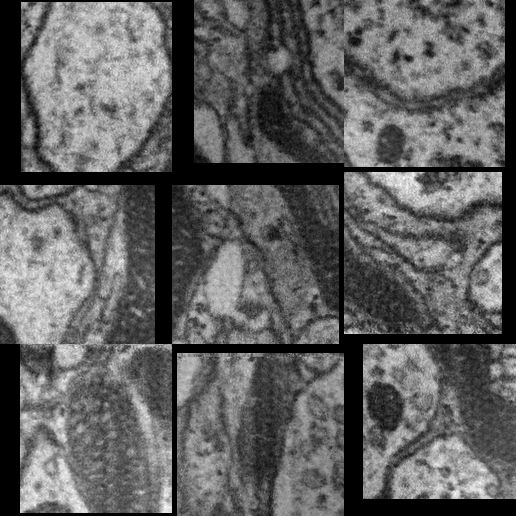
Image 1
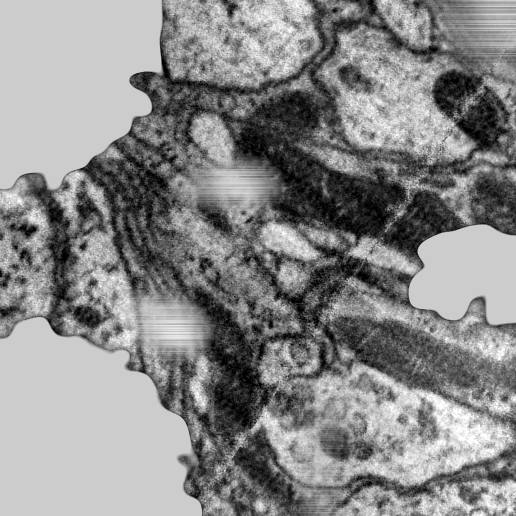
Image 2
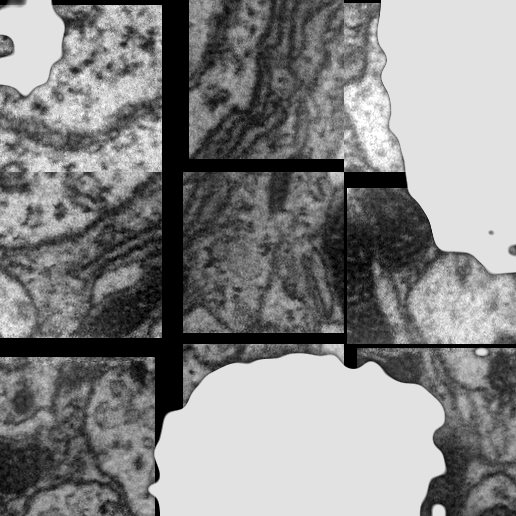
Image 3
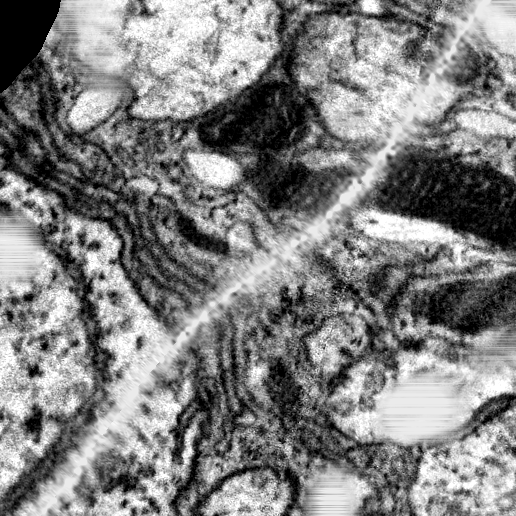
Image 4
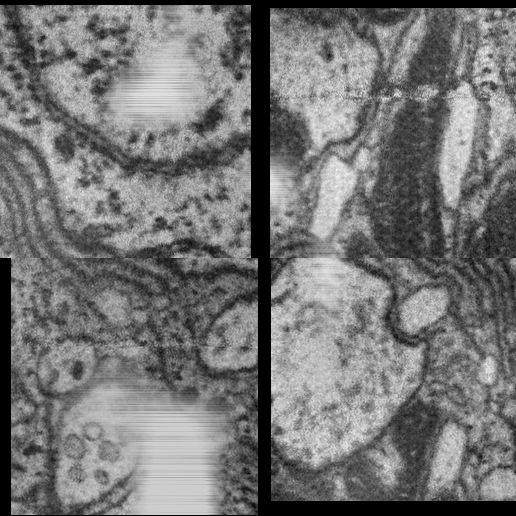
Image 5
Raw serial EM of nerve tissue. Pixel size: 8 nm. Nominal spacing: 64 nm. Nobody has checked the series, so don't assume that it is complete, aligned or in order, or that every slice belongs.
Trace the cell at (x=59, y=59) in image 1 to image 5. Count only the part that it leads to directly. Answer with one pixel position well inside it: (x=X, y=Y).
(x=328, y=375)

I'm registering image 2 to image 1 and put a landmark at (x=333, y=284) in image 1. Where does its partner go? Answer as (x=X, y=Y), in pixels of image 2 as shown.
(x=225, y=333)

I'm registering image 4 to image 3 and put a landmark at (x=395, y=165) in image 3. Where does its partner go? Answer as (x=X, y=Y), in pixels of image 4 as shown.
(x=214, y=86)

